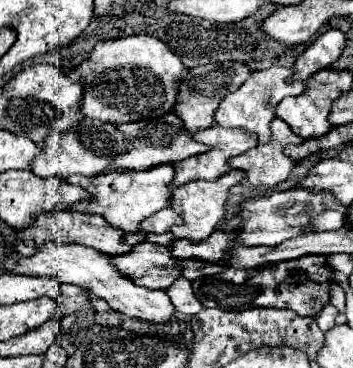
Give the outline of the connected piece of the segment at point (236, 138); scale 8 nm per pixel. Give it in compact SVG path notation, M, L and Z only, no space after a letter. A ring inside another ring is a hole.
M212 125L208 129L198 129L194 135L192 135L196 141L200 143L206 143L210 145L210 149L206 153L200 153L200 155L194 155L194 157L188 157L180 163L172 163L174 167L174 179L172 179L172 187L180 187L188 181L194 181L194 179L204 179L204 181L214 181L218 179L220 175L228 173L228 159L234 157L234 155L242 155L246 153L248 149L256 147L256 135L248 133L248 131L240 131L240 129L222 129L220 125Z

